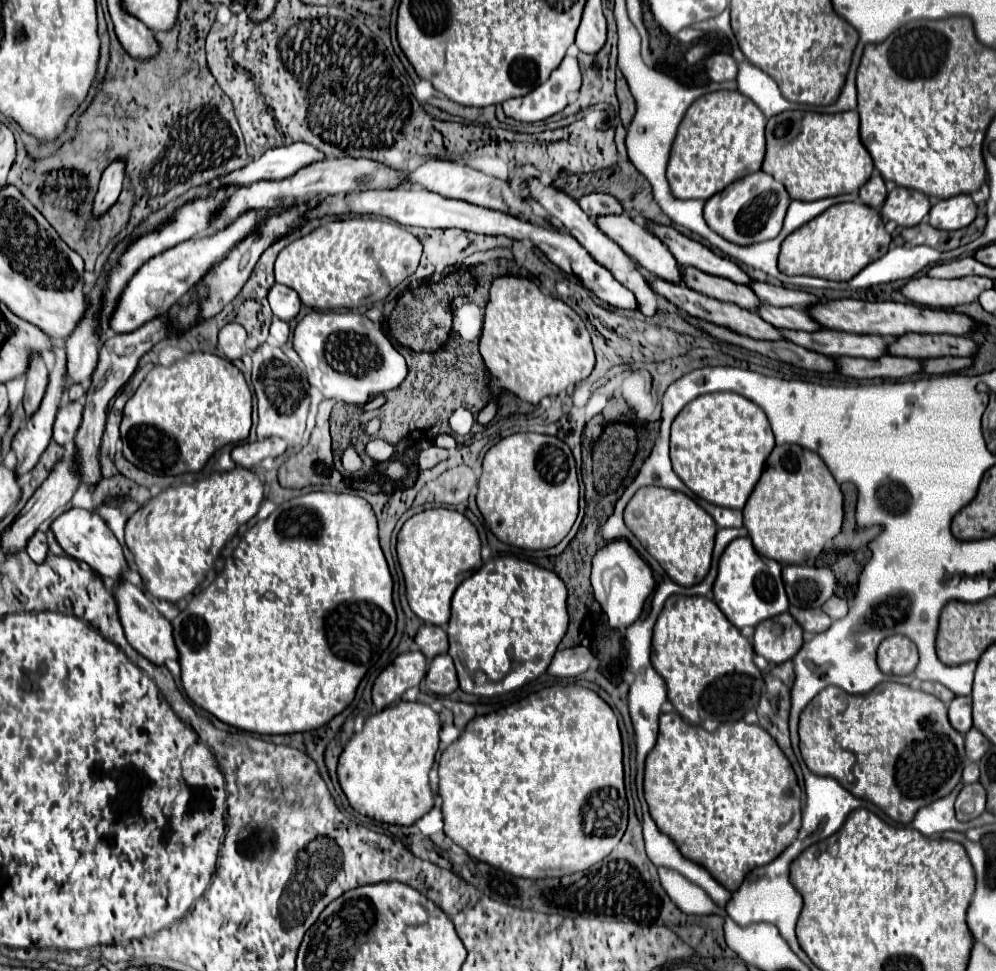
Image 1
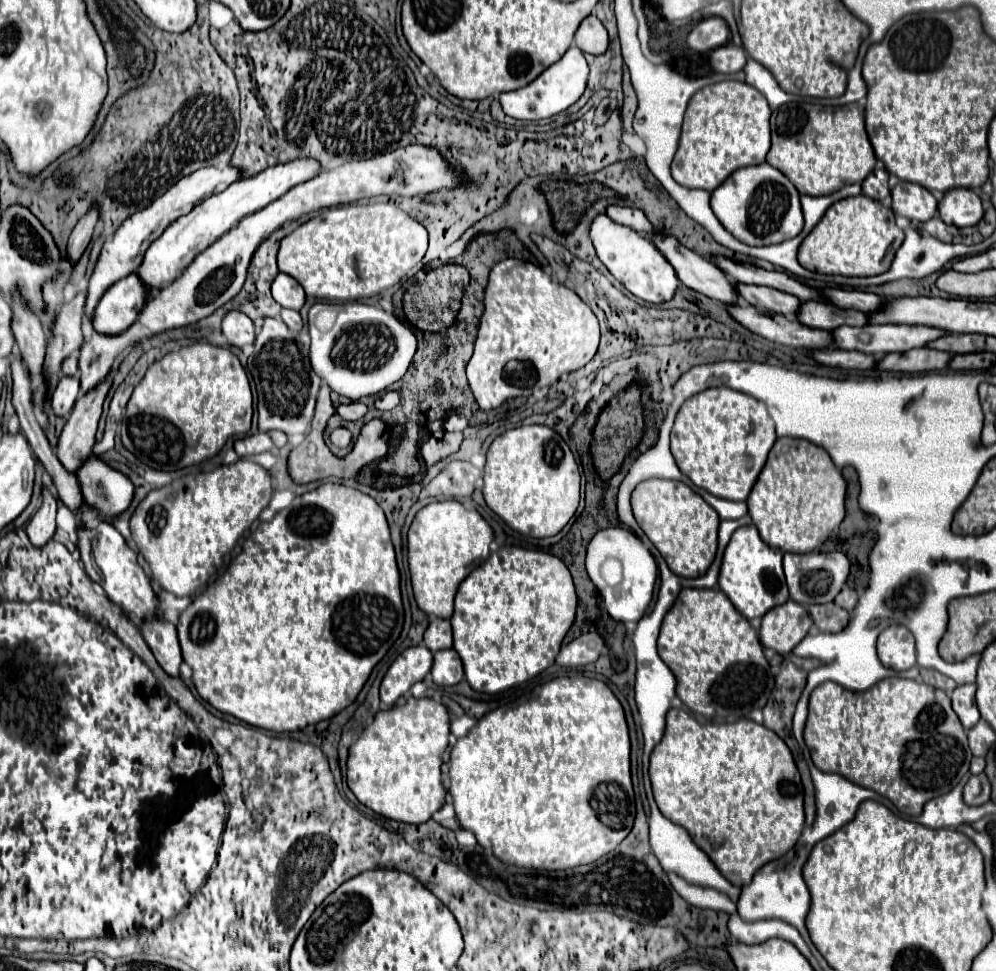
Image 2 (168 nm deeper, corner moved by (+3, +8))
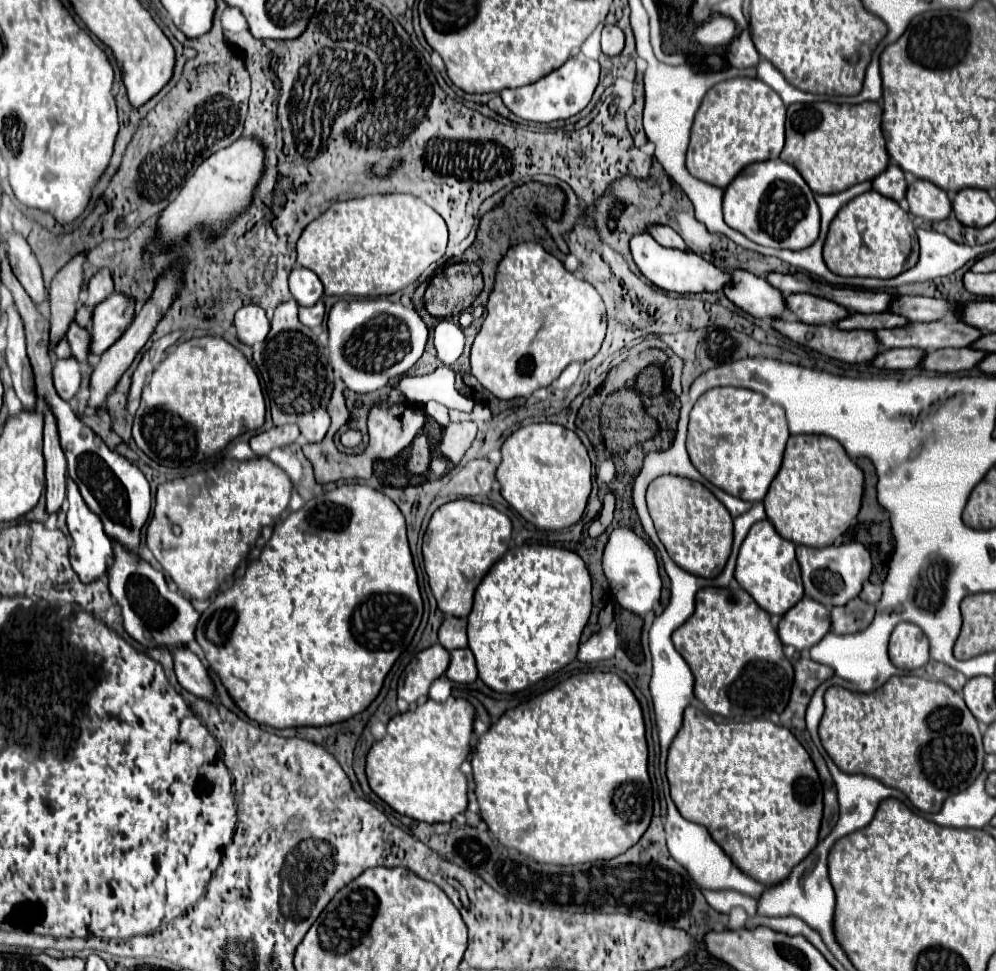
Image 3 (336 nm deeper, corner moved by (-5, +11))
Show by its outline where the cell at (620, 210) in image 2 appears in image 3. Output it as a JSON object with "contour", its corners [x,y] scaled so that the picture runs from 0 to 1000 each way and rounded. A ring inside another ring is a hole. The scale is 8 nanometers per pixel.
{"contour":[[[658,232],[652,236],[652,240],[660,246],[660,250],[664,250],[666,254],[674,254],[674,256],[684,256],[688,261],[692,261],[692,254],[688,252],[688,248],[684,246],[684,242],[680,242],[674,234],[668,232]]]}

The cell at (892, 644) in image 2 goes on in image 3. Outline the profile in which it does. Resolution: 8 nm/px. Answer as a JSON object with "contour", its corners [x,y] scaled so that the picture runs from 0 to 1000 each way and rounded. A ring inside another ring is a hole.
{"contour":[[[903,642],[893,660],[893,679],[901,689],[915,691],[933,681],[933,660],[917,642]]]}

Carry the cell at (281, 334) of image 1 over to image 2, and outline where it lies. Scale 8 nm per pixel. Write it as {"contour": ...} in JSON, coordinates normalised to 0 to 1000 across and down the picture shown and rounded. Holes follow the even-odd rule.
{"contour":[[[282,319],[280,327],[288,334],[288,338],[290,338],[292,342],[300,342],[300,340],[304,338],[304,330],[302,330],[300,321],[296,321],[296,319]]]}

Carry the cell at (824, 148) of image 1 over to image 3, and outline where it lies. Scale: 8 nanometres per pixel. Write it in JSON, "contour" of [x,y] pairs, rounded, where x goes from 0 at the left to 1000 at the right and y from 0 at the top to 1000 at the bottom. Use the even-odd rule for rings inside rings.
{"contour":[[[832,104],[790,110],[790,145],[784,164],[796,170],[818,199],[842,199],[864,186],[874,186],[893,170],[885,137],[883,106],[840,108]]]}

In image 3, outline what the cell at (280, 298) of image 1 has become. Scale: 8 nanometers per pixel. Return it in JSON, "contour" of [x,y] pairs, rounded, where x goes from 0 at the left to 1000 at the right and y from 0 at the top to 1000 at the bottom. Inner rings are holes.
{"contour":[[[296,275],[292,279],[290,298],[300,314],[314,314],[324,306],[324,294],[320,285],[306,275]]]}

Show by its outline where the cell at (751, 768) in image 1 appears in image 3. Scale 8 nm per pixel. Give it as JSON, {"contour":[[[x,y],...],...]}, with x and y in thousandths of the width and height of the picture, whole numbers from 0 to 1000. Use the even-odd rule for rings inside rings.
{"contour":[[[690,728],[688,730],[688,736],[686,736],[686,747],[680,755],[680,759],[676,761],[674,769],[672,769],[672,780],[670,780],[670,802],[672,802],[672,811],[674,811],[674,823],[678,825],[682,837],[696,846],[696,848],[702,848],[706,852],[712,854],[714,862],[718,864],[718,868],[738,887],[738,891],[744,893],[744,897],[748,897],[752,903],[756,903],[758,907],[766,909],[766,911],[780,911],[784,907],[788,907],[792,903],[792,899],[796,897],[796,893],[808,885],[816,872],[820,870],[820,864],[822,864],[822,852],[824,852],[824,841],[826,841],[826,815],[824,815],[824,806],[822,806],[822,798],[820,798],[820,792],[812,780],[812,775],[808,773],[808,769],[798,761],[796,755],[792,755],[792,751],[784,749],[784,747],[778,747],[770,740],[752,740],[752,743],[742,743],[742,740],[728,740],[727,743],[738,743],[745,745],[720,745],[716,743],[710,734],[698,730],[698,728]]]}

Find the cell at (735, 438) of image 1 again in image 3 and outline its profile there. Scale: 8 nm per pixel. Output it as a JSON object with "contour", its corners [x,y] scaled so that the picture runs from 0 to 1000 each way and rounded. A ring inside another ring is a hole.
{"contour":[[[718,399],[706,405],[694,423],[690,464],[698,483],[718,502],[760,518],[766,516],[784,481],[790,452],[788,421],[754,401]]]}

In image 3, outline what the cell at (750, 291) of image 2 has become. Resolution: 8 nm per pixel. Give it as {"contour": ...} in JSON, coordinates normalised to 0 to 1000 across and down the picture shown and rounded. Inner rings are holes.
{"contour":[[[792,304],[790,308],[790,316],[794,318],[794,322],[798,326],[802,326],[802,331],[806,333],[814,333],[814,335],[830,335],[830,333],[840,333],[848,326],[852,326],[852,320],[846,318],[844,314],[830,310],[826,306],[818,306],[818,304]]]}

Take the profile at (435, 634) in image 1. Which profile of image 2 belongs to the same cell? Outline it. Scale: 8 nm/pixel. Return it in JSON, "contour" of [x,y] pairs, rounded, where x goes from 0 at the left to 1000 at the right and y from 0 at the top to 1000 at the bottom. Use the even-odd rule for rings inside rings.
{"contour":[[[441,636],[433,639],[431,645],[429,645],[429,649],[427,649],[425,661],[427,661],[427,665],[433,671],[453,667],[455,659],[453,659],[453,643],[451,643],[451,639],[441,639]]]}

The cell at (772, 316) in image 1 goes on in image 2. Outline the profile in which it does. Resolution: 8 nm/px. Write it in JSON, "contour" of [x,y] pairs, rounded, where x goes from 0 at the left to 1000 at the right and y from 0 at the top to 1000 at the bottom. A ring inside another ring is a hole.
{"contour":[[[808,309],[804,311],[800,319],[800,330],[812,338],[824,338],[824,340],[838,340],[846,334],[850,336],[868,336],[870,325],[860,319],[844,319],[836,317],[828,311]]]}

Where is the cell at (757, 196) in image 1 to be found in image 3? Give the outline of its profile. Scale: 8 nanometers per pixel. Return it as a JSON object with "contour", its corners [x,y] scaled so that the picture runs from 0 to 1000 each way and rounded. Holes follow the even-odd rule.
{"contour":[[[784,164],[750,170],[728,195],[726,219],[732,234],[766,254],[804,258],[822,244],[824,221],[816,197],[802,176]]]}

